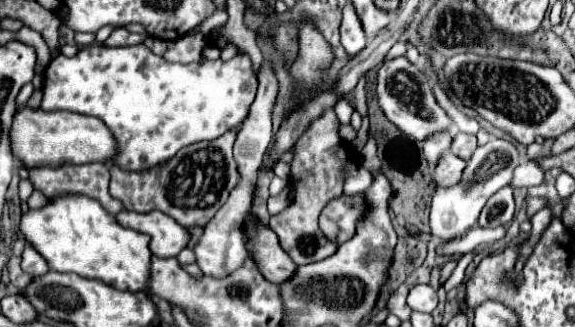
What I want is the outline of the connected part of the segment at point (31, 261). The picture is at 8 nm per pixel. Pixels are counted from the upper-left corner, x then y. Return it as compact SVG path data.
M26 244L24 254L22 254L22 270L28 272L30 276L40 276L40 274L46 274L50 268L48 268L46 260L34 250L34 246Z

